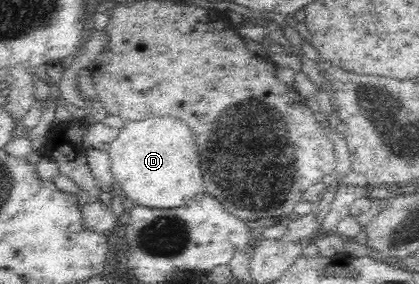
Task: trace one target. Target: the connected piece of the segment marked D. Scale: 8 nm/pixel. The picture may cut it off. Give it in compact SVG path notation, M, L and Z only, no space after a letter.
M151 116L141 121L125 121L108 149L110 170L118 192L138 205L157 209L183 207L196 193L203 192L203 176L199 167L199 146L185 121L171 116Z

